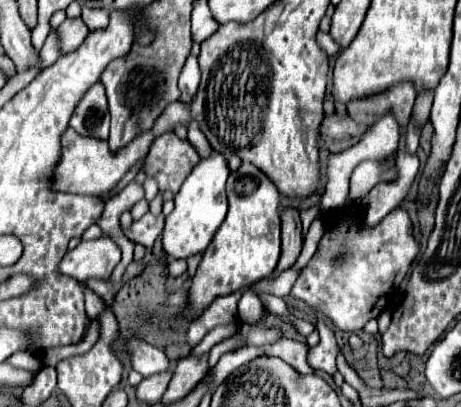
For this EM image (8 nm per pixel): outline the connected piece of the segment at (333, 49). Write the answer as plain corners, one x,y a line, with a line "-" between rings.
318,31
316,41
318,41
318,45
320,45
328,55
336,55
336,53
340,51
340,47
338,47
338,45
332,41
332,37
330,37
328,33
324,33
324,31

